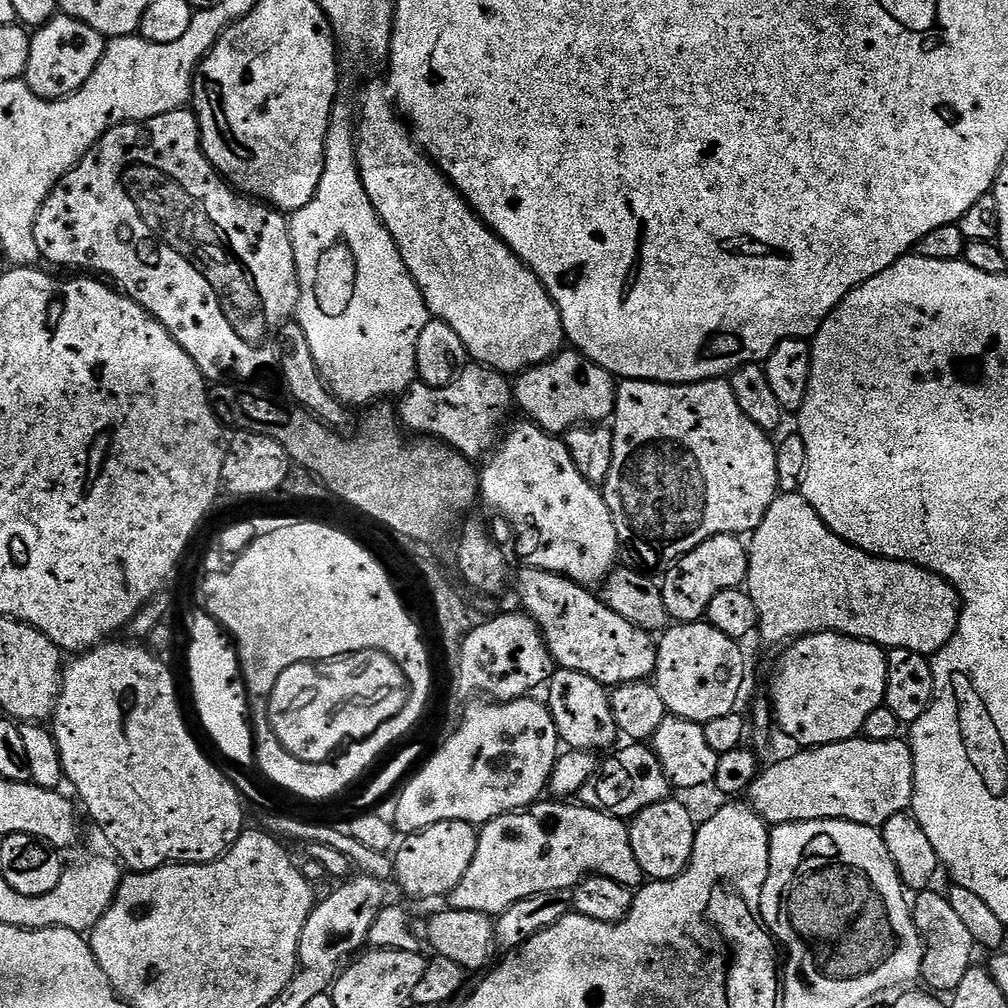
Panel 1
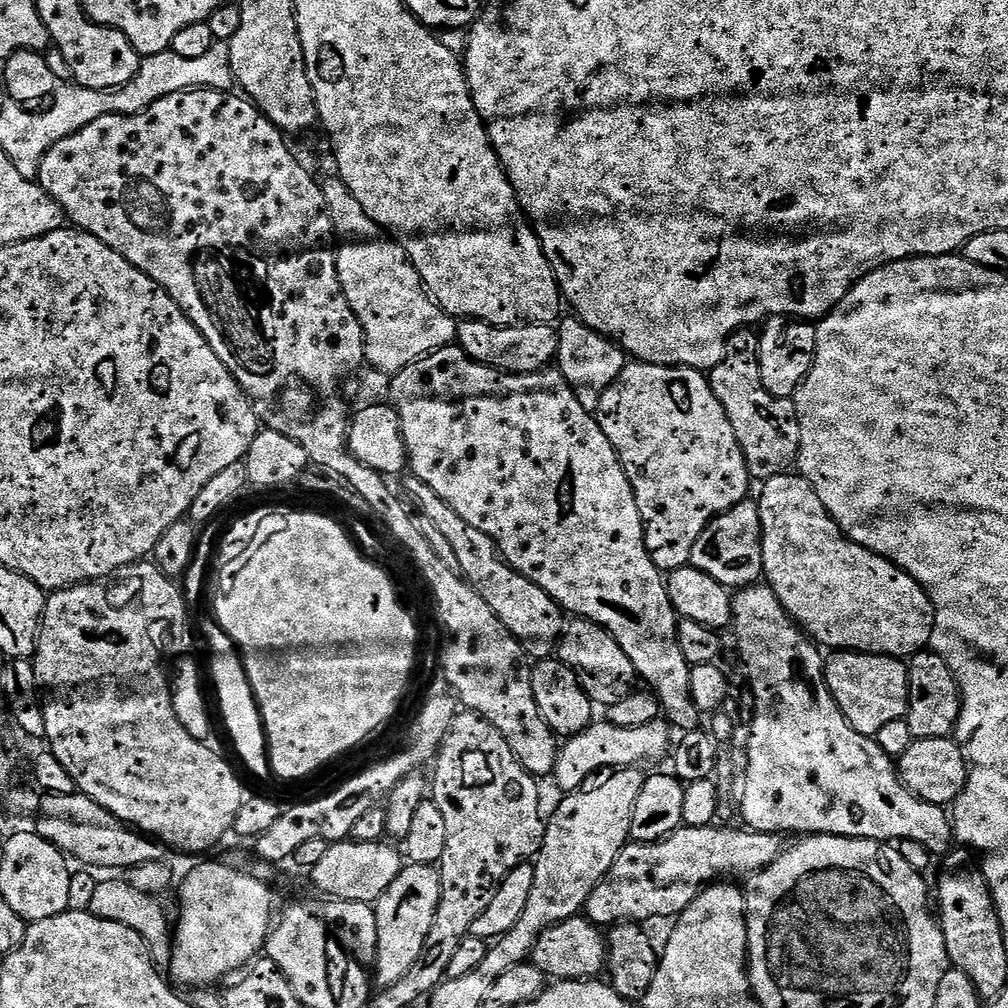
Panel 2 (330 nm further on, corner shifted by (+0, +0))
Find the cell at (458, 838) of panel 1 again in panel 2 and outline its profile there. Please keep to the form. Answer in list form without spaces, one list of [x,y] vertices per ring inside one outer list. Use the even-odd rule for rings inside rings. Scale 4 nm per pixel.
[[[408,864],[401,867],[398,878],[390,882],[390,886],[376,901],[376,959],[374,961],[374,984],[377,989],[389,988],[403,978],[410,966],[422,954],[422,945],[426,942],[426,934],[430,934],[430,926],[434,926],[434,914],[440,901],[440,873],[431,864],[418,866]]]

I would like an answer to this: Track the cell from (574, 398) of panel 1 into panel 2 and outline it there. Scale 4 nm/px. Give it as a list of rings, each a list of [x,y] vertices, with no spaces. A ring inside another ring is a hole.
[[[481,320],[459,321],[456,329],[456,344],[474,362],[497,368],[500,372],[530,374],[543,372],[556,359],[560,333],[551,324],[519,324],[499,328]]]

